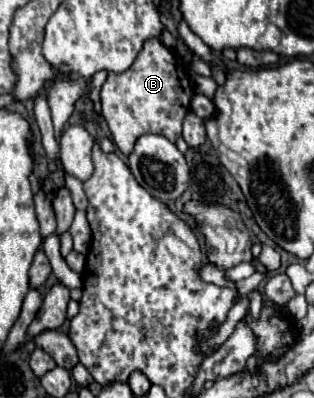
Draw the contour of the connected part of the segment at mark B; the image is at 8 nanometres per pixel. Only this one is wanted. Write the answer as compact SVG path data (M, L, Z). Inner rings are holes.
M150 38L138 52L136 62L124 74L116 74L114 80L106 80L102 86L102 116L116 148L124 156L130 156L136 140L148 132L158 132L176 144L182 136L182 122L192 110L192 96L190 78L184 72L178 74L176 56L158 38Z

